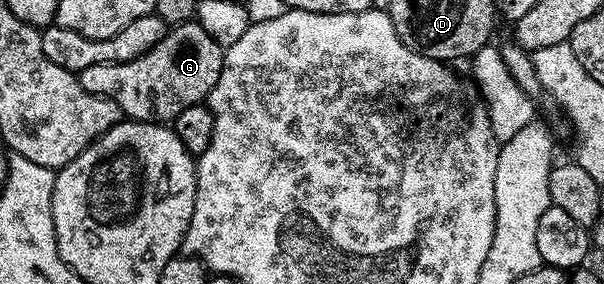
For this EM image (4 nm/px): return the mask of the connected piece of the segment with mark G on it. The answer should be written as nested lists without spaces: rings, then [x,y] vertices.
[[[194,19],[172,26],[169,34],[139,59],[126,65],[87,67],[80,73],[79,80],[87,91],[119,103],[128,120],[169,123],[179,115],[179,111],[208,98],[219,79],[224,58],[223,46]]]

